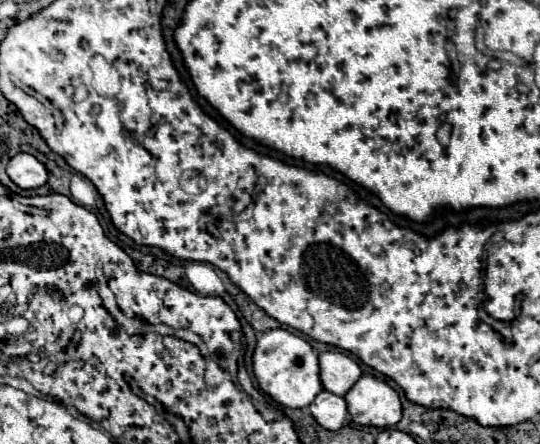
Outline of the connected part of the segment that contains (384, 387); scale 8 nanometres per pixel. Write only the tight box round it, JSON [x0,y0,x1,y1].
[346,375,402,427]

